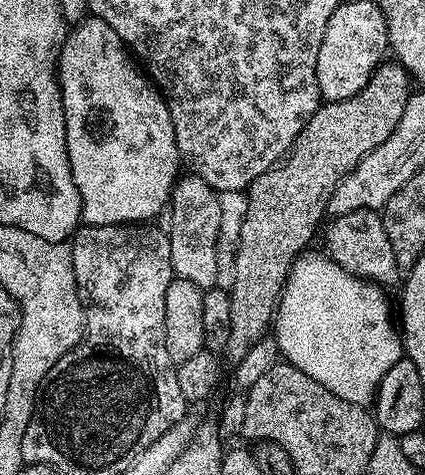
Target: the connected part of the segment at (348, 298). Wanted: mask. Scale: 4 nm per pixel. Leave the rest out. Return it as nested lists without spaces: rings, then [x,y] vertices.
[[[309,255],[297,257],[281,289],[281,298],[271,325],[272,339],[277,342],[277,350],[284,363],[303,370],[307,378],[315,378],[319,386],[327,386],[331,394],[352,404],[368,405],[376,397],[383,374],[387,374],[395,362],[403,359],[401,334],[394,313],[393,316],[389,313],[389,300],[378,285],[351,275],[343,270],[341,264],[330,260],[328,255]]]

